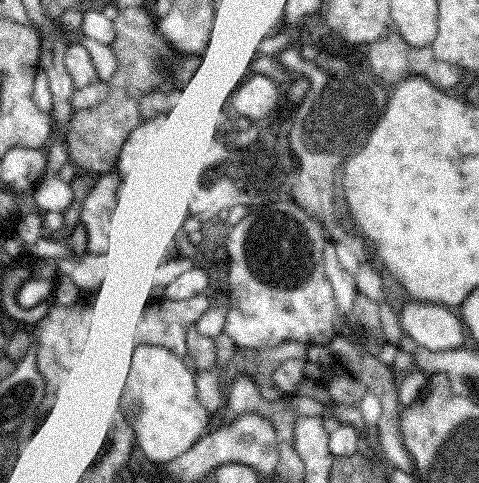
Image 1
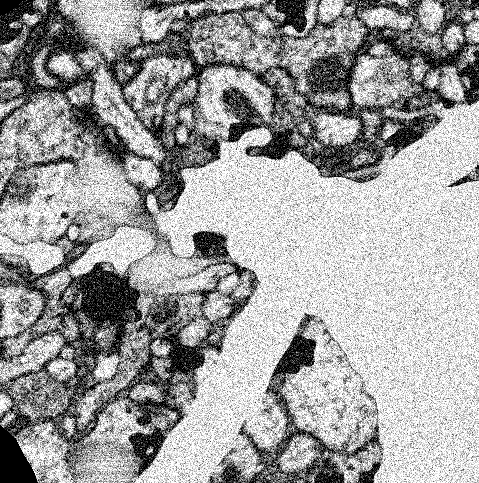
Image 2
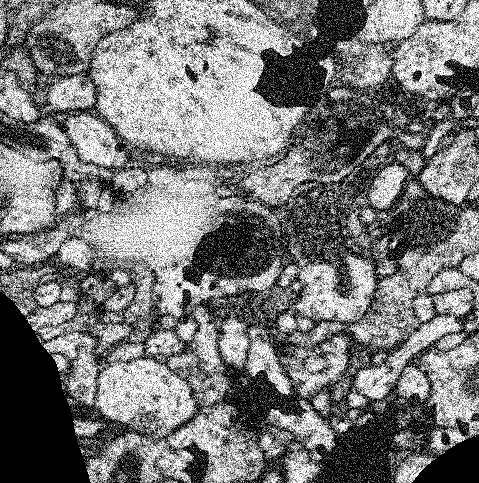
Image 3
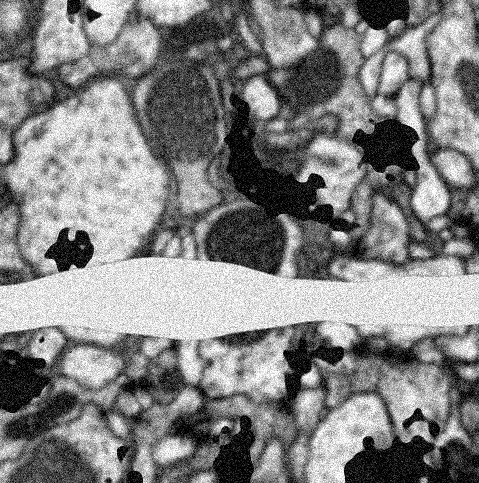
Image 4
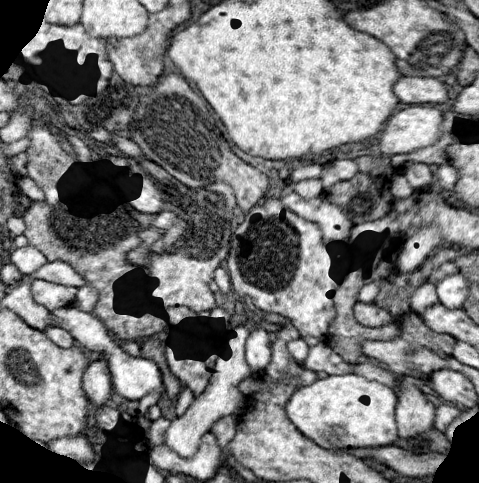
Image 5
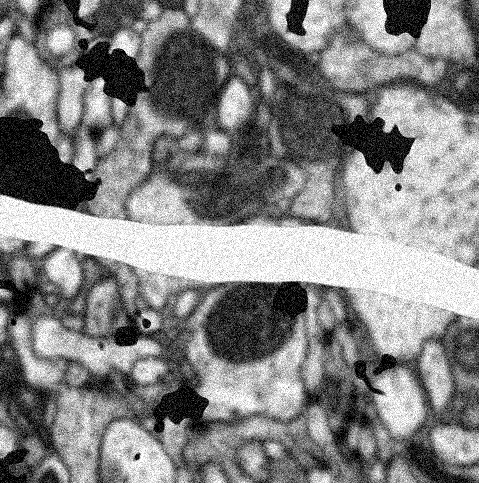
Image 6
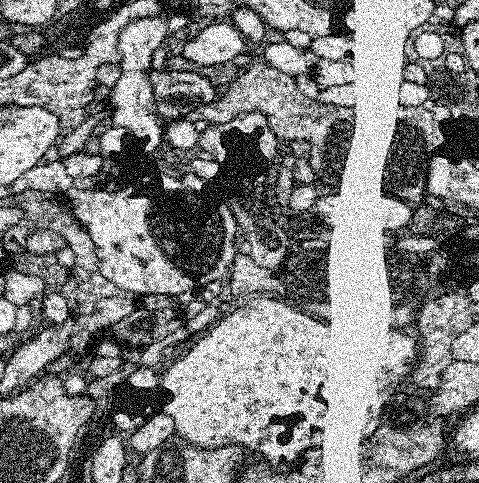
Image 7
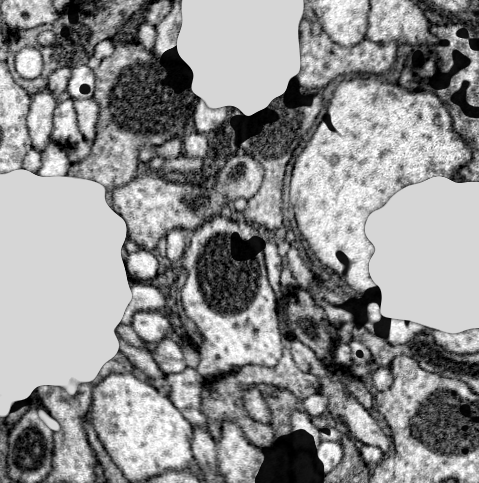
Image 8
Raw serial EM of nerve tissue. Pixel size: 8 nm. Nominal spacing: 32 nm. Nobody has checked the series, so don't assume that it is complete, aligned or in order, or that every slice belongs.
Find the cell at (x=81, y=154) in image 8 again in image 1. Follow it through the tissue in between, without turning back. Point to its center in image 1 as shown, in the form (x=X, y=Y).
(x=90, y=96)

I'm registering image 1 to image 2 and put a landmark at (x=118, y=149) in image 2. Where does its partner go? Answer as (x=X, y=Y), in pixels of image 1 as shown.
(x=156, y=295)

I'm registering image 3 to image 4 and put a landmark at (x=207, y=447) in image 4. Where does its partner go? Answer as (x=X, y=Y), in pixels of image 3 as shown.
(x=99, y=281)

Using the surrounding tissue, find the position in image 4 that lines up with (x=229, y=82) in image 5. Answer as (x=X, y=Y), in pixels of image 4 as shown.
(x=117, y=148)

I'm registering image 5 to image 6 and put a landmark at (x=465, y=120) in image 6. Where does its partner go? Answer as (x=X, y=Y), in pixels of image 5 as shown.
(x=240, y=2)

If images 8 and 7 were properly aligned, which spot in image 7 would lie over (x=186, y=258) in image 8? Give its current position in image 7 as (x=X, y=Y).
(x=195, y=180)

